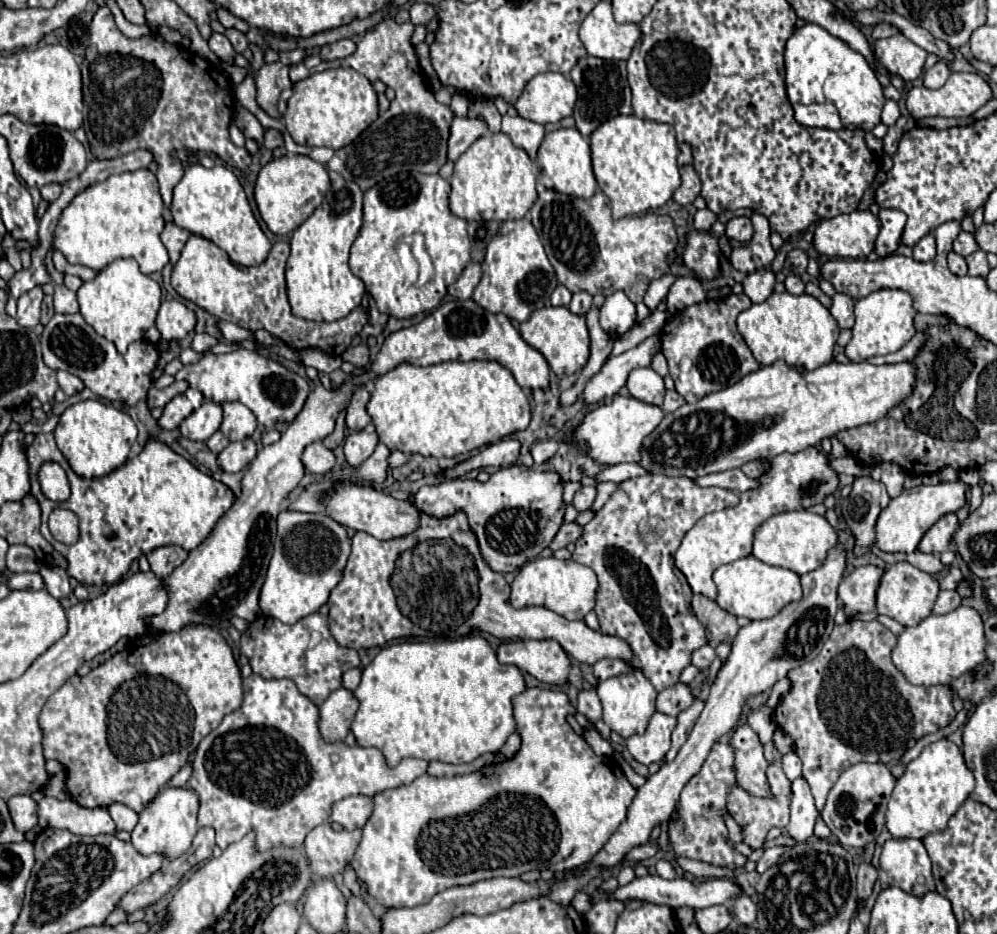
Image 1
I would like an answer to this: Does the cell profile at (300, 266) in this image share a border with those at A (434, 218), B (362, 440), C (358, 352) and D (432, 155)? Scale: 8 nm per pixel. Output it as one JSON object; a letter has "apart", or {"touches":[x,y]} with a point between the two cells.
{"A":{"touches":[352,245]},"B":"apart","C":"apart","D":{"touches":[350,180]}}

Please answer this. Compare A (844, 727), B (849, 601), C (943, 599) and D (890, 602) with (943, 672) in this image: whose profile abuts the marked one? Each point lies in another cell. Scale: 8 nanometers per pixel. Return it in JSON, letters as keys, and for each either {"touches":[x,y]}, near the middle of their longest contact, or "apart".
{"A":{"touches":[904,675]},"B":"apart","C":{"touches":[946,612]},"D":{"touches":[919,622]}}

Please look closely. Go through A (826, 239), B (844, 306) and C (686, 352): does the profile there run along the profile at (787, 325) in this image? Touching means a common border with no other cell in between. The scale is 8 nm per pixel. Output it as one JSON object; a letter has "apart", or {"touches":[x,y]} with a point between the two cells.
{"A":"apart","B":{"touches":[834,318]},"C":{"touches":[743,338]}}

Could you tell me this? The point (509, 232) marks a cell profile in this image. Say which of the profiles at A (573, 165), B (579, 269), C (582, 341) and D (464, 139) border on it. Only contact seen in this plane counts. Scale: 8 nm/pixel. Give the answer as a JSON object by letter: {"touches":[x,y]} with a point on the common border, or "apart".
{"A":"apart","B":{"touches":[544,248]},"C":{"touches":[532,312]},"D":"apart"}

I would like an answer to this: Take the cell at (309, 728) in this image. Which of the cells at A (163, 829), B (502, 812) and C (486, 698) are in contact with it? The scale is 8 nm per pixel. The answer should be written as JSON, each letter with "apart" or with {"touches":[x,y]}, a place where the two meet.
{"A":{"touches":[198,805]},"B":{"touches":[400,786]},"C":{"touches":[385,758]}}

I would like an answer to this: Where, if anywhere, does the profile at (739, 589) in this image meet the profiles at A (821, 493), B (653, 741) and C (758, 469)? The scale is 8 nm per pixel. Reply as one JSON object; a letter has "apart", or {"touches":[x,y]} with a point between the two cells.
{"A":{"touches":[719,566]},"B":"apart","C":"apart"}

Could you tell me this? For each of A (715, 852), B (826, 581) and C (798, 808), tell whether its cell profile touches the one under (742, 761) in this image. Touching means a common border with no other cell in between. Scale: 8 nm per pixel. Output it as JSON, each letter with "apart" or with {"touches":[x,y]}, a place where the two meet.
{"A":{"touches":[733,759]},"B":{"touches":[733,730]},"C":"apart"}

